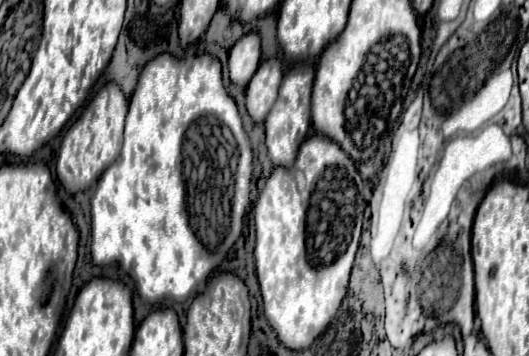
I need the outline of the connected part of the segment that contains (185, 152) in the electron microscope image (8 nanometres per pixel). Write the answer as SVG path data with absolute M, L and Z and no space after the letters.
M168 52L156 56L142 68L138 84L132 92L128 114L126 114L126 124L124 124L124 144L122 144L120 156L116 158L114 164L110 164L102 172L102 176L98 178L98 184L92 192L92 200L90 200L92 246L90 246L90 250L92 250L94 264L118 264L124 272L128 272L136 280L140 296L144 298L144 302L150 302L150 304L156 304L162 298L172 298L172 300L182 302L182 300L194 296L202 286L206 286L210 274L224 260L226 252L232 248L232 244L238 240L238 236L242 232L242 218L250 210L250 174L252 174L250 142L244 134L238 106L224 88L220 60L212 58L210 54L198 54L192 60L174 58Z

